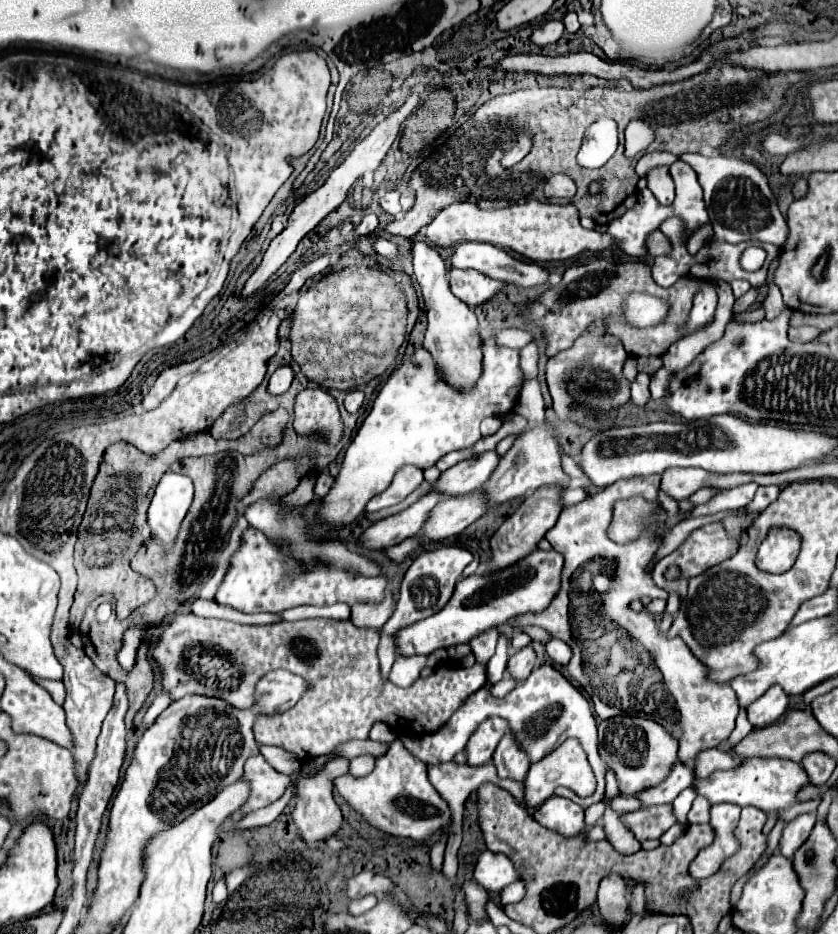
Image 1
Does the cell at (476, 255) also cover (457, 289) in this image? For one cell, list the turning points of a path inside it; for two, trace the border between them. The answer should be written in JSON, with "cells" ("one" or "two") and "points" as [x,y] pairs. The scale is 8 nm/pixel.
{"cells":"two","points":[[447,267],[478,271],[480,274],[486,275],[491,279],[498,279],[499,281],[504,281],[507,284]]}

